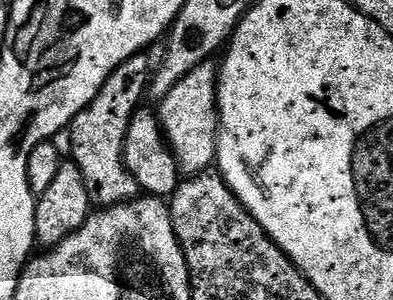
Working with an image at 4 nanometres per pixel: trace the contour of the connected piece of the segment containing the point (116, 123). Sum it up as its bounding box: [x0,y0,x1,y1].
[69,53,151,207]

